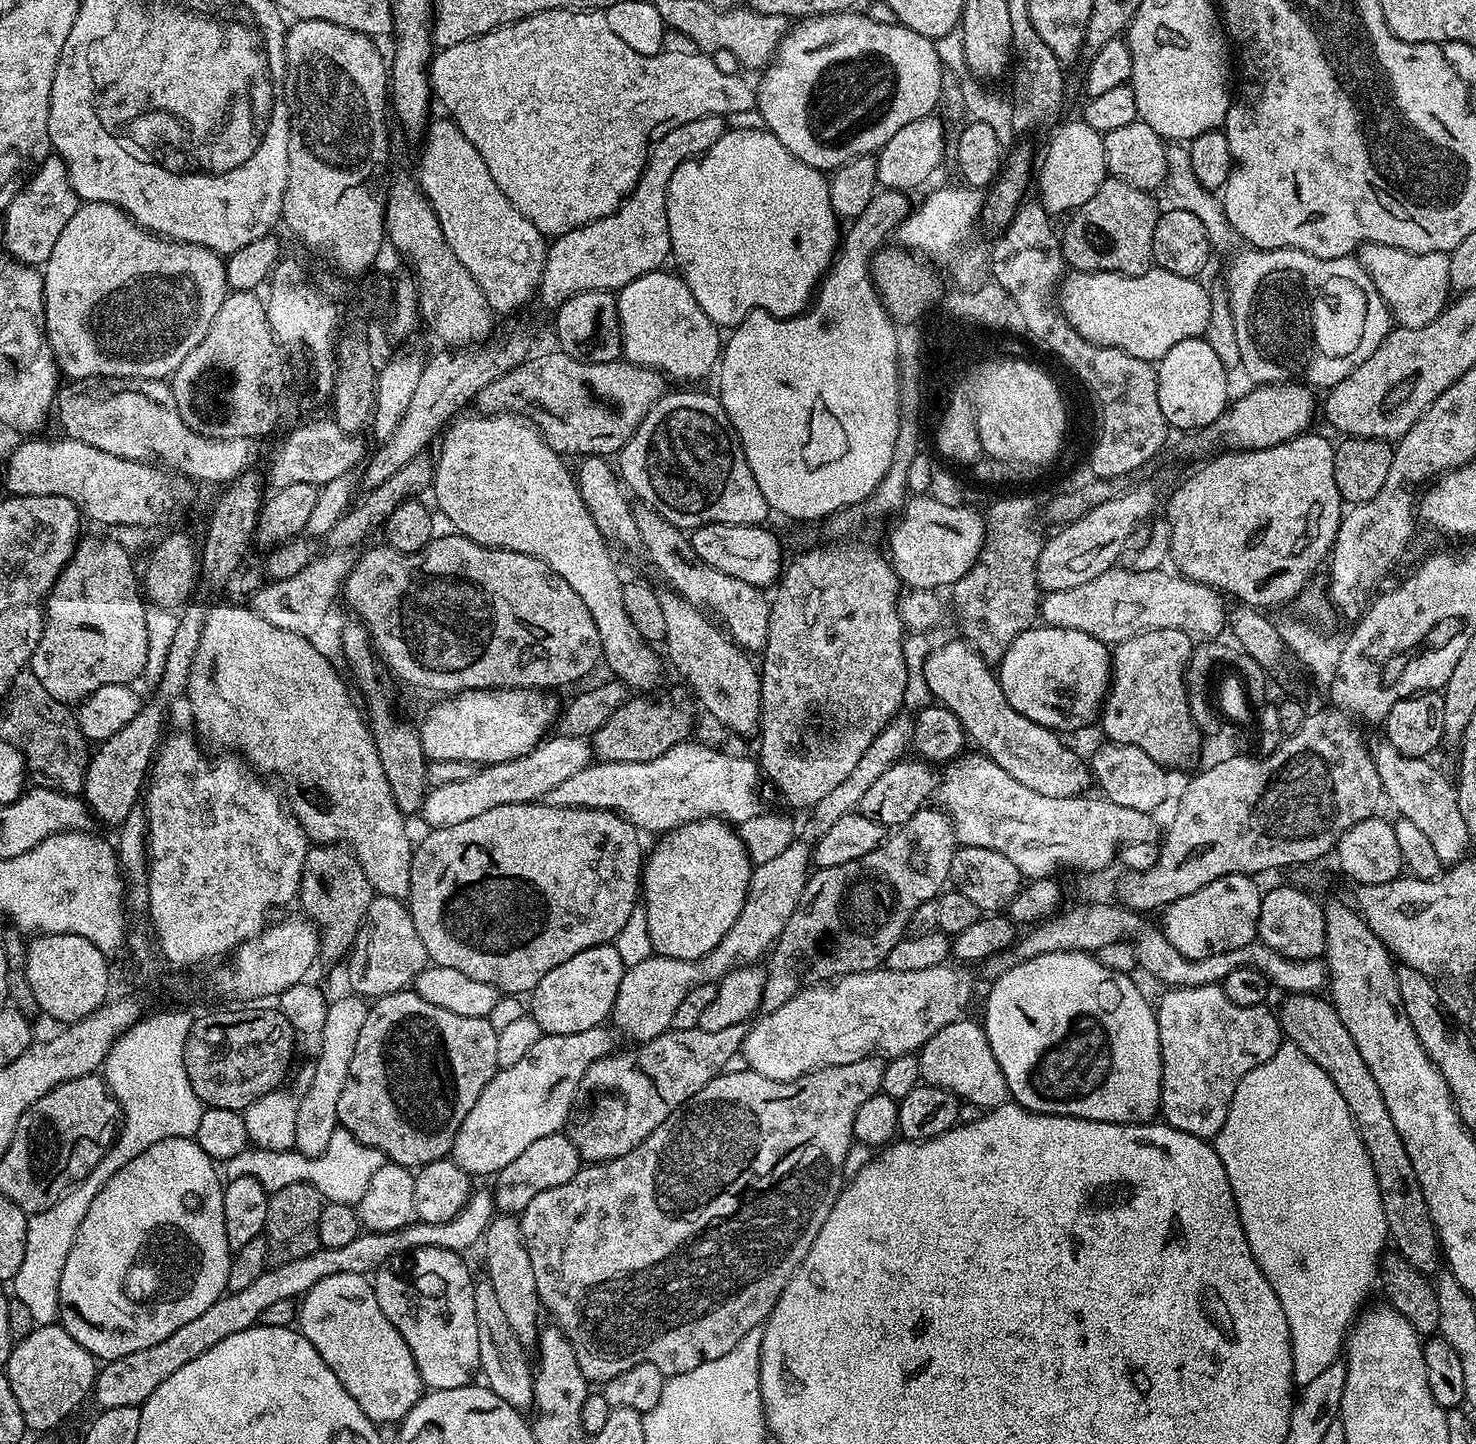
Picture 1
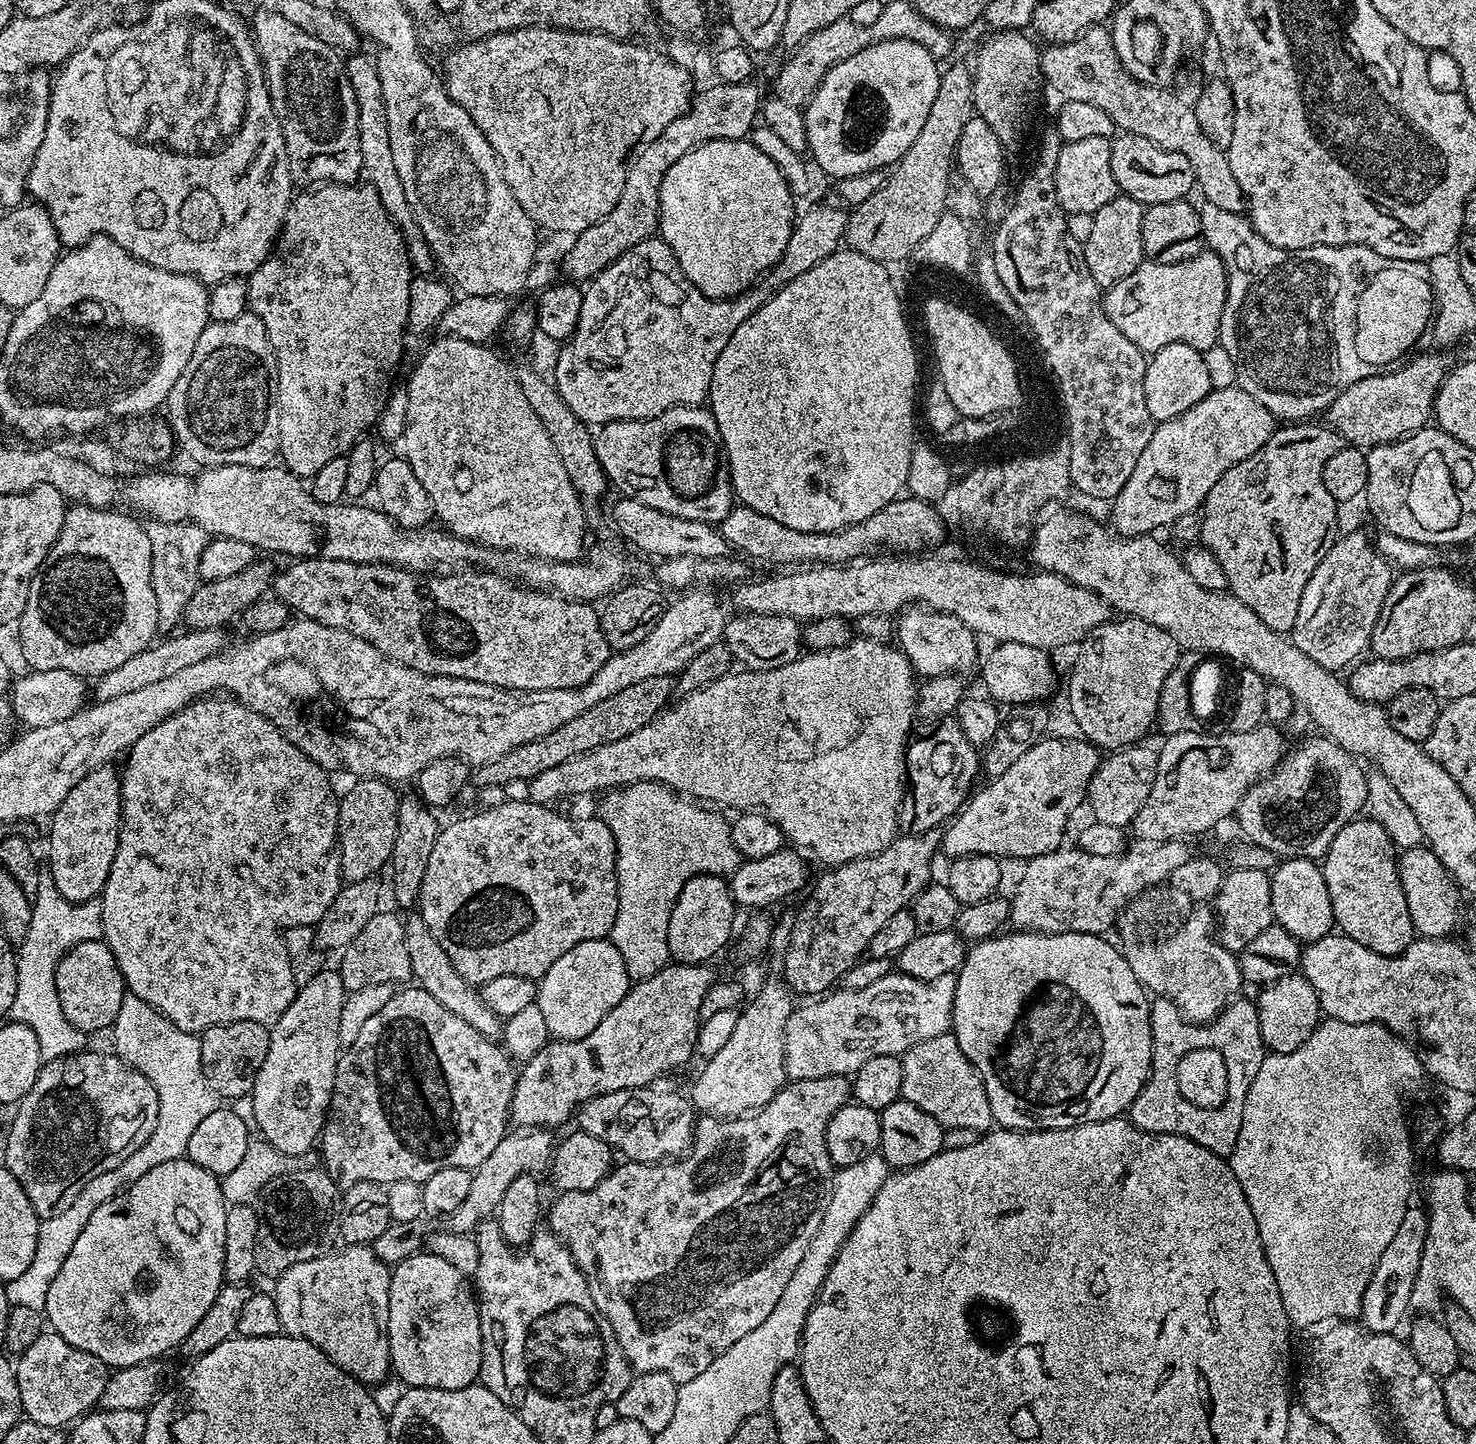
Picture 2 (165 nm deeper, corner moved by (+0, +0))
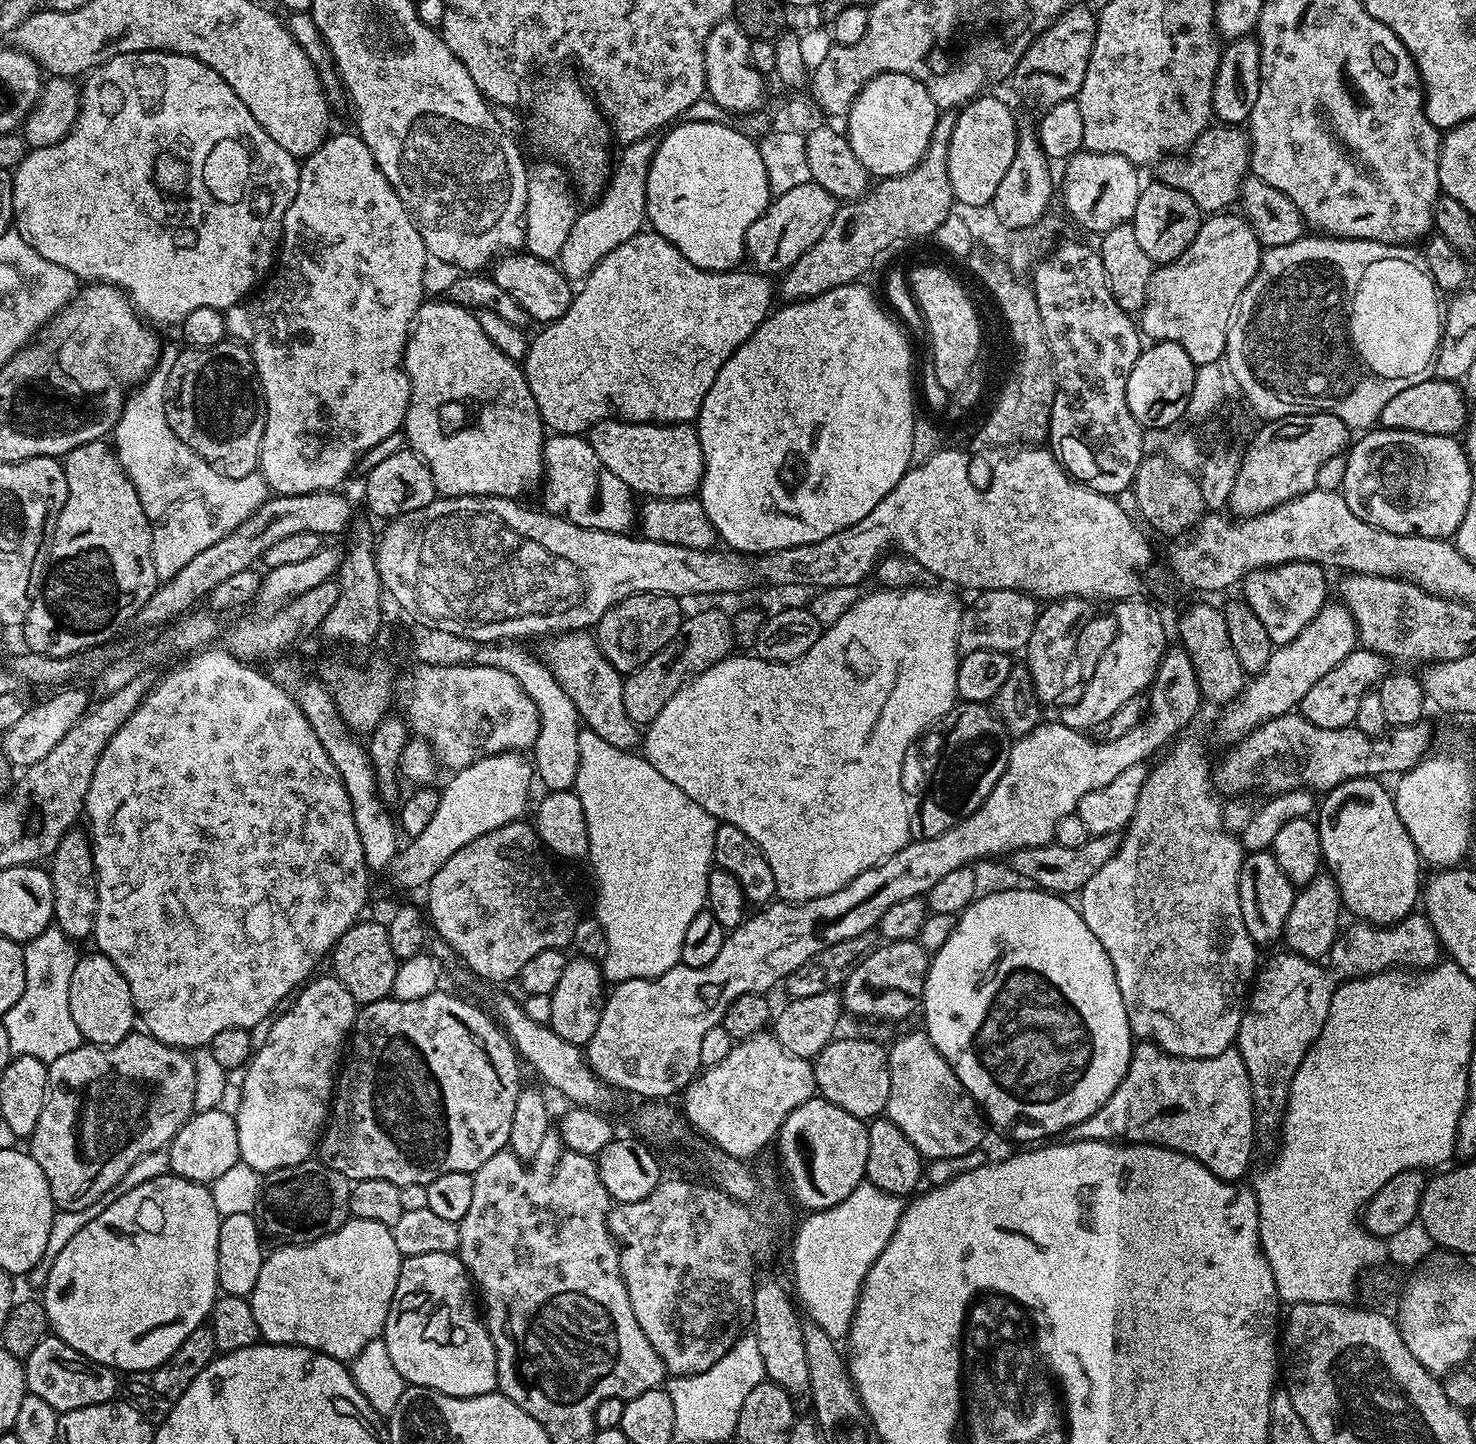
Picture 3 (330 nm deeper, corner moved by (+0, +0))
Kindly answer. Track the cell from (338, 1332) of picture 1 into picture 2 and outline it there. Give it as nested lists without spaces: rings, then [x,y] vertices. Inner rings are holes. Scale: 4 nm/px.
[[[362,1244],[340,1246],[337,1252],[325,1251],[310,1262],[290,1266],[275,1281],[274,1295],[278,1306],[280,1327],[287,1335],[297,1336],[322,1350],[334,1362],[365,1386],[375,1386],[389,1379],[392,1359],[388,1345],[388,1303],[390,1302],[389,1265],[376,1257],[371,1247]]]

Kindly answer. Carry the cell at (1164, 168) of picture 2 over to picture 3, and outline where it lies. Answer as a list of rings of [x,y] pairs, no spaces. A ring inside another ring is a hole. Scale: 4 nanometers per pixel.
[[[1209,126],[1205,128],[1204,133],[1193,142],[1191,148],[1187,149],[1186,154],[1173,154],[1165,156],[1163,160],[1155,165],[1154,171],[1157,172],[1159,183],[1166,186],[1174,186],[1190,198],[1199,206],[1201,213],[1219,214],[1225,210],[1231,209],[1237,203],[1241,195],[1240,187],[1244,177],[1249,175],[1250,165],[1252,163],[1252,145],[1249,141],[1247,131],[1240,126]]]

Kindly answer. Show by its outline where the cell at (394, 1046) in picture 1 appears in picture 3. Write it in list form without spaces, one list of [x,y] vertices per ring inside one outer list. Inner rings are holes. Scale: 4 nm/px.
[[[444,990],[432,992],[418,1001],[398,1001],[389,998],[363,1005],[357,1011],[356,1022],[352,1025],[350,1051],[347,1053],[346,1063],[339,1069],[330,1105],[330,1115],[318,1140],[320,1163],[325,1164],[330,1170],[338,1170],[338,1174],[353,1182],[385,1180],[394,1182],[399,1188],[405,1188],[411,1184],[429,1184],[442,1174],[455,1172],[474,1174],[480,1169],[482,1162],[487,1162],[488,1159],[494,1158],[494,1154],[505,1151],[510,1138],[510,1122],[514,1122],[514,1102],[518,1102],[518,1094],[522,1087],[520,1081],[522,1064],[516,1055],[516,1049],[512,1046],[512,1041],[508,1039],[508,1033],[487,1011],[485,1012],[470,1001],[463,1000],[460,996],[451,996]]]

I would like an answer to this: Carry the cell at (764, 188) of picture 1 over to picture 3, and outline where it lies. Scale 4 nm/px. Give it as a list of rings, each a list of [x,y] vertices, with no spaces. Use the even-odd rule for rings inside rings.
[[[683,121],[669,127],[649,168],[646,202],[647,223],[690,263],[708,272],[735,269],[746,256],[745,232],[770,203],[759,143],[728,122]]]

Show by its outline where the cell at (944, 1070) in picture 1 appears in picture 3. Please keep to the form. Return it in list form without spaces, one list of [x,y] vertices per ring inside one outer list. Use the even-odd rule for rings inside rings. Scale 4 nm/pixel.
[[[923,1030],[908,1032],[888,1048],[890,1062],[890,1098],[886,1119],[894,1122],[925,1161],[959,1160],[971,1157],[971,1152],[984,1140],[984,1113],[972,1095],[958,1082],[958,1074],[938,1054],[934,1042]]]

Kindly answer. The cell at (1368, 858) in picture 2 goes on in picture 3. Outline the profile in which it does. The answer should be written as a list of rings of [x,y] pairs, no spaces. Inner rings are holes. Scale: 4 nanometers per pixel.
[[[1367,776],[1342,782],[1331,788],[1323,797],[1318,808],[1320,829],[1320,855],[1322,864],[1335,878],[1340,891],[1340,902],[1353,912],[1357,921],[1375,925],[1392,925],[1404,920],[1414,912],[1422,896],[1422,861],[1416,852],[1414,842],[1398,818],[1396,802],[1391,791],[1380,785],[1379,779]]]

